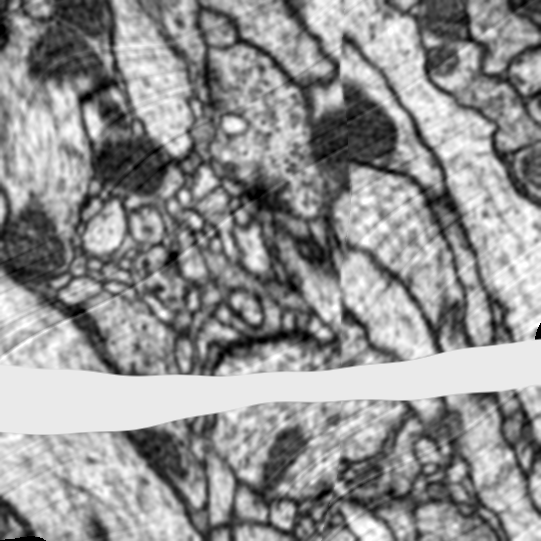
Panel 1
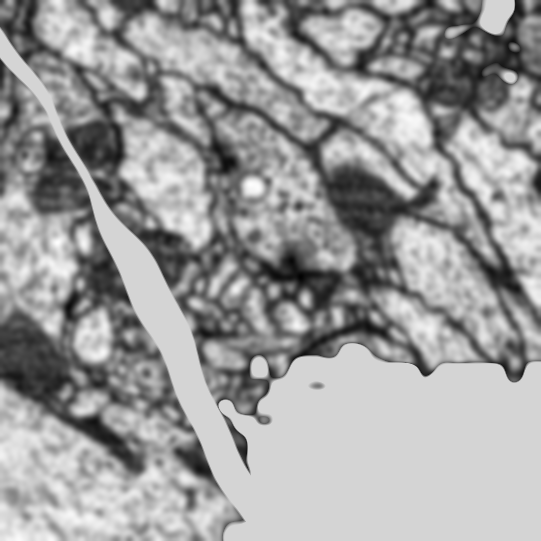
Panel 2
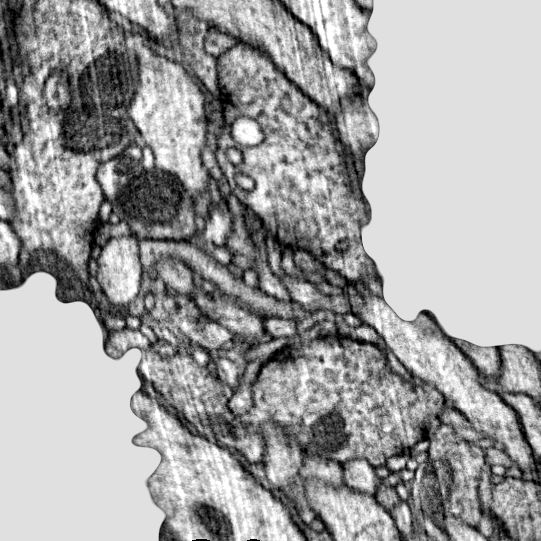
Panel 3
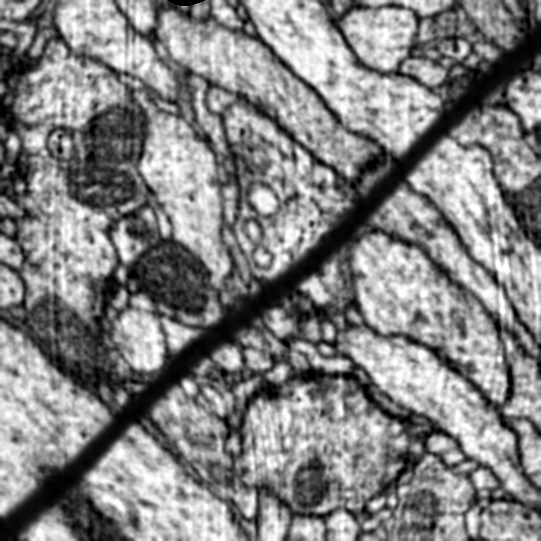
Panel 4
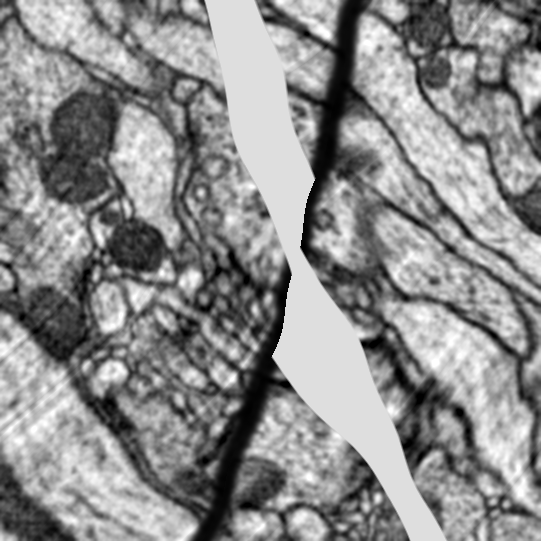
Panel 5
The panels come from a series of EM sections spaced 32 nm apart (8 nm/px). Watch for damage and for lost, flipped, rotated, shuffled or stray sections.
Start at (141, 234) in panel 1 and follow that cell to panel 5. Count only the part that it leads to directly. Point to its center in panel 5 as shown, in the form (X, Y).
(168, 322)

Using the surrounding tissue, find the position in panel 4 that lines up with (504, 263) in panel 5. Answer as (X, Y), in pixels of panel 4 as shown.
(500, 292)

